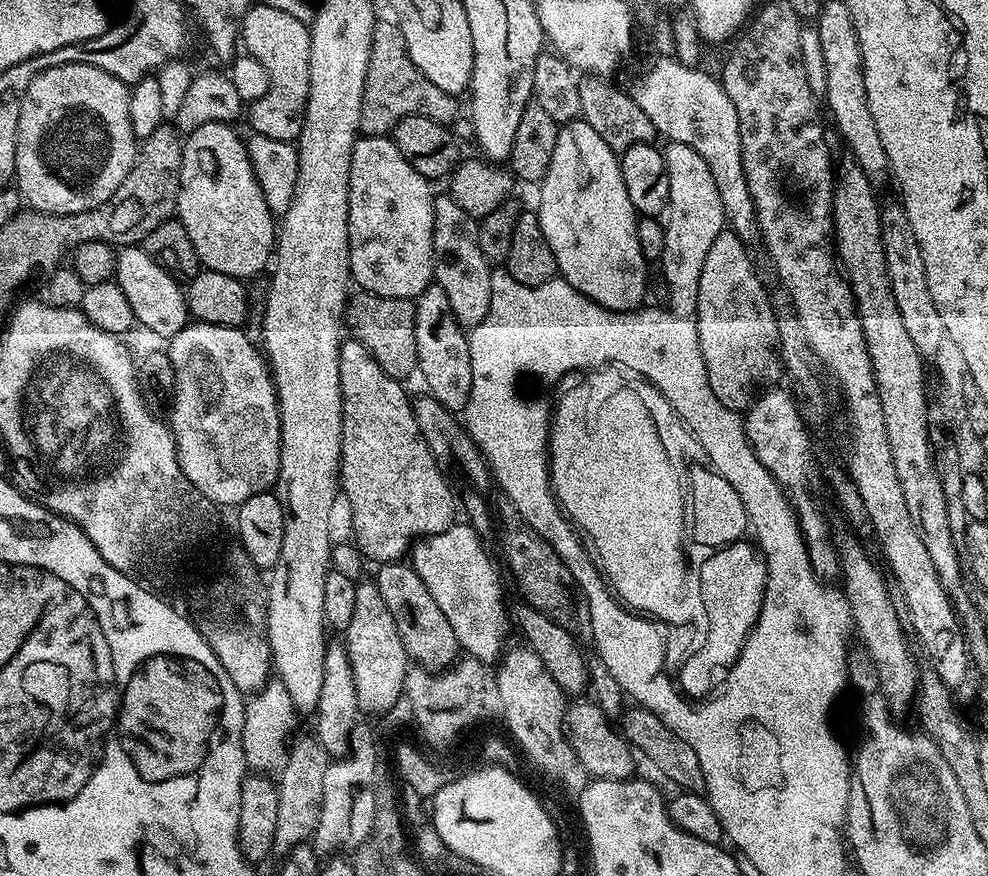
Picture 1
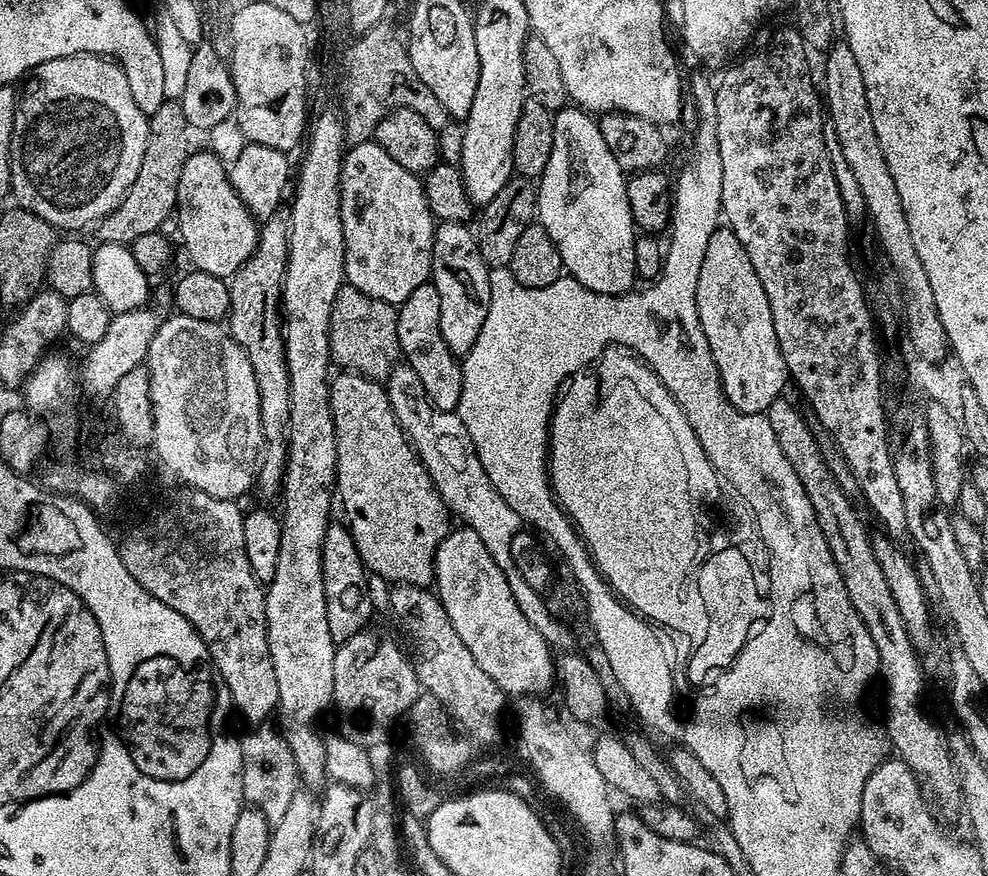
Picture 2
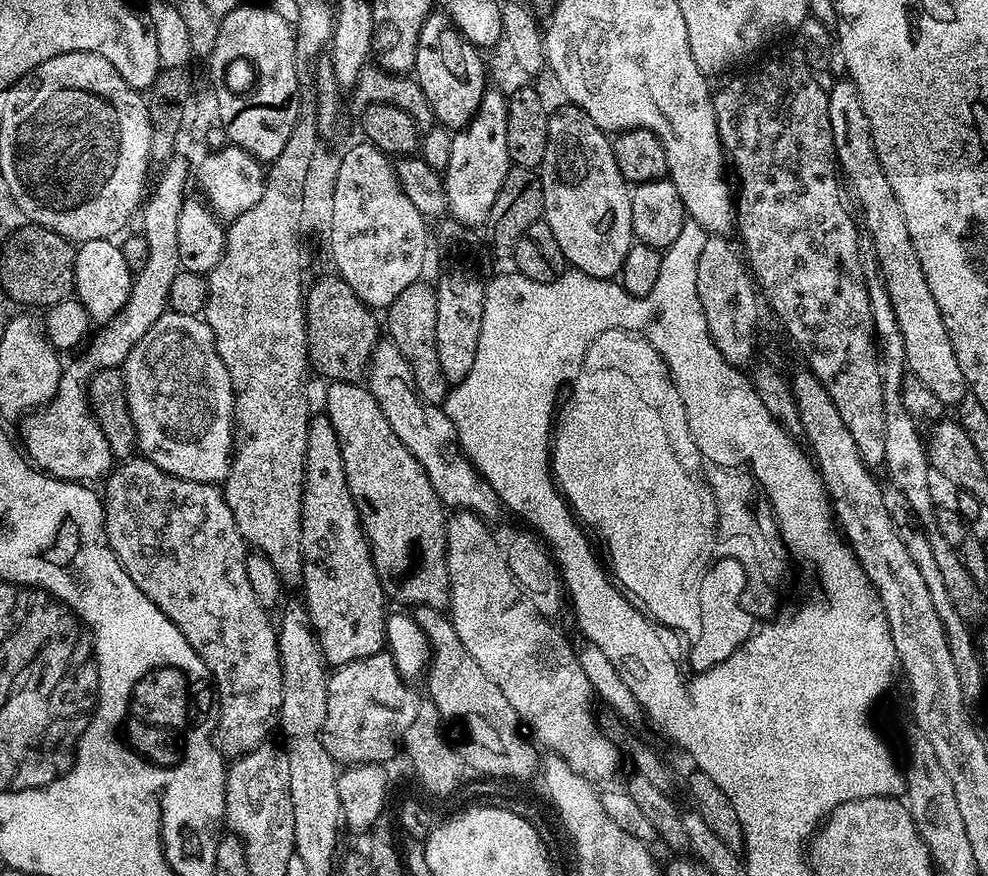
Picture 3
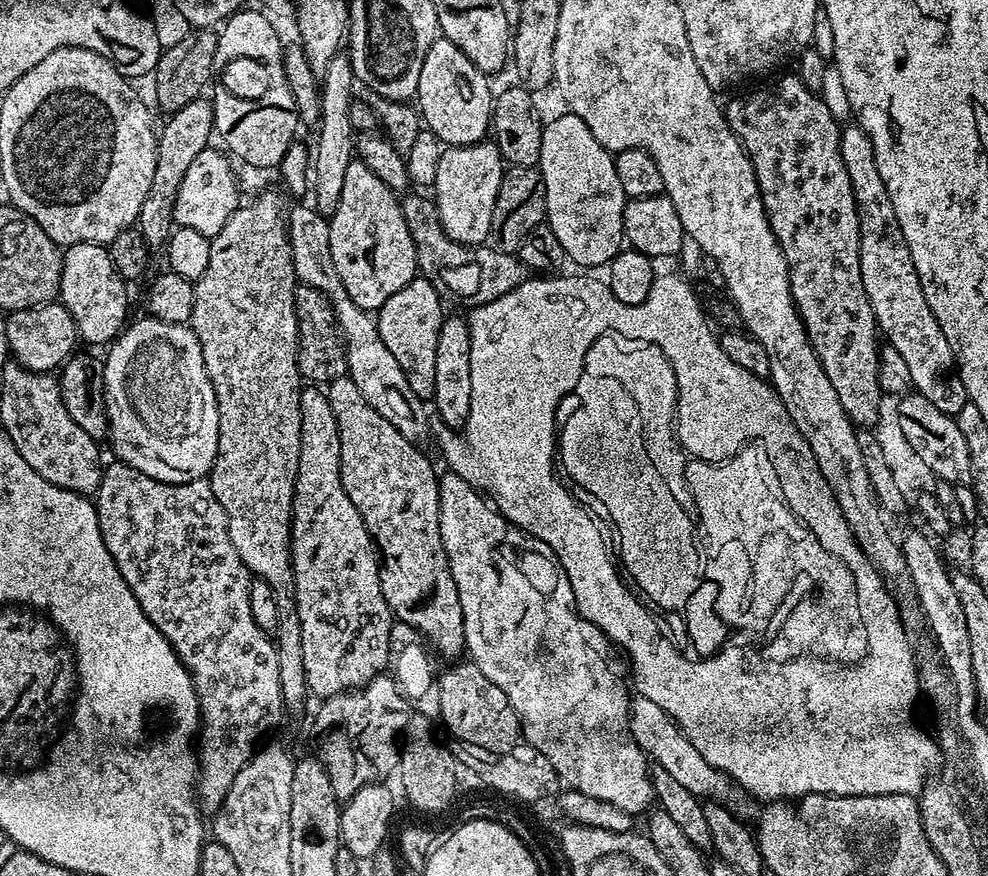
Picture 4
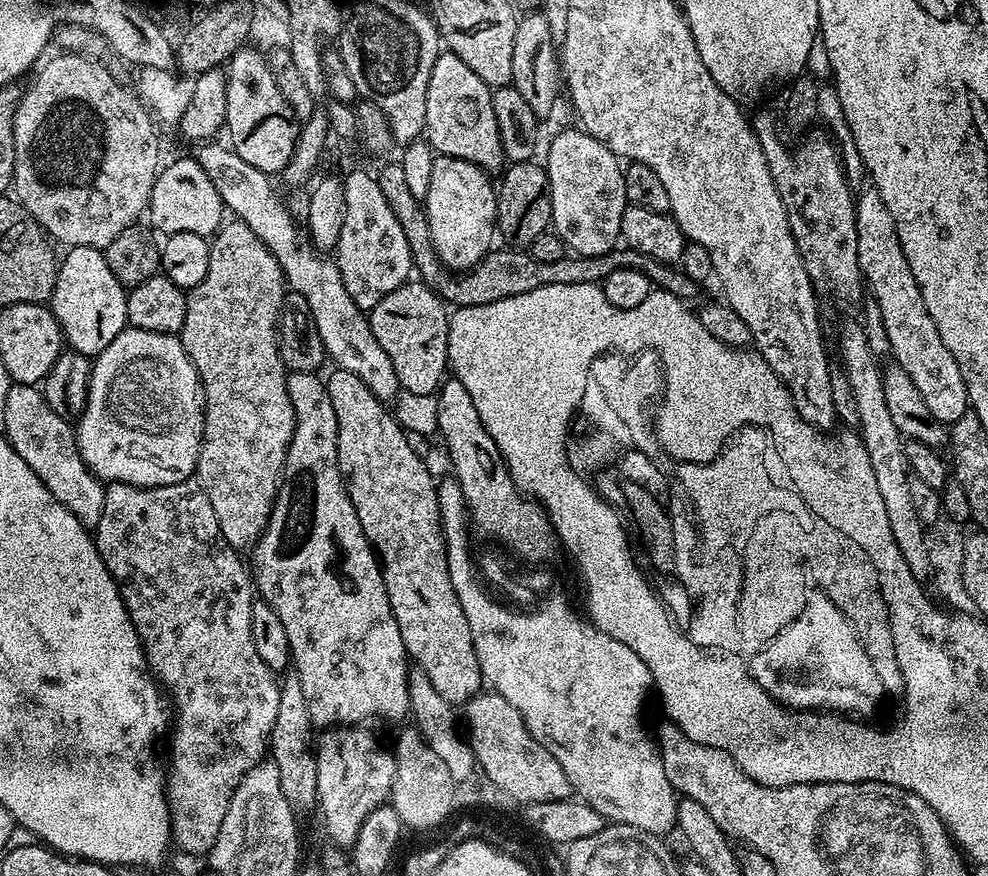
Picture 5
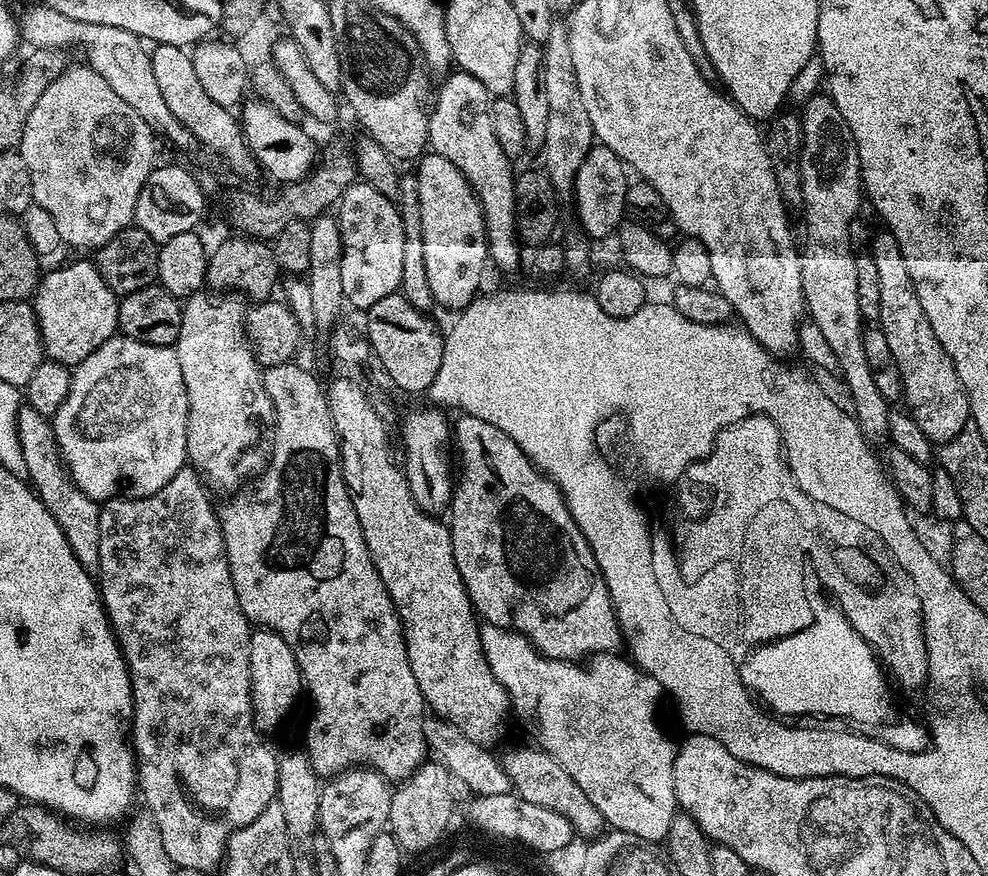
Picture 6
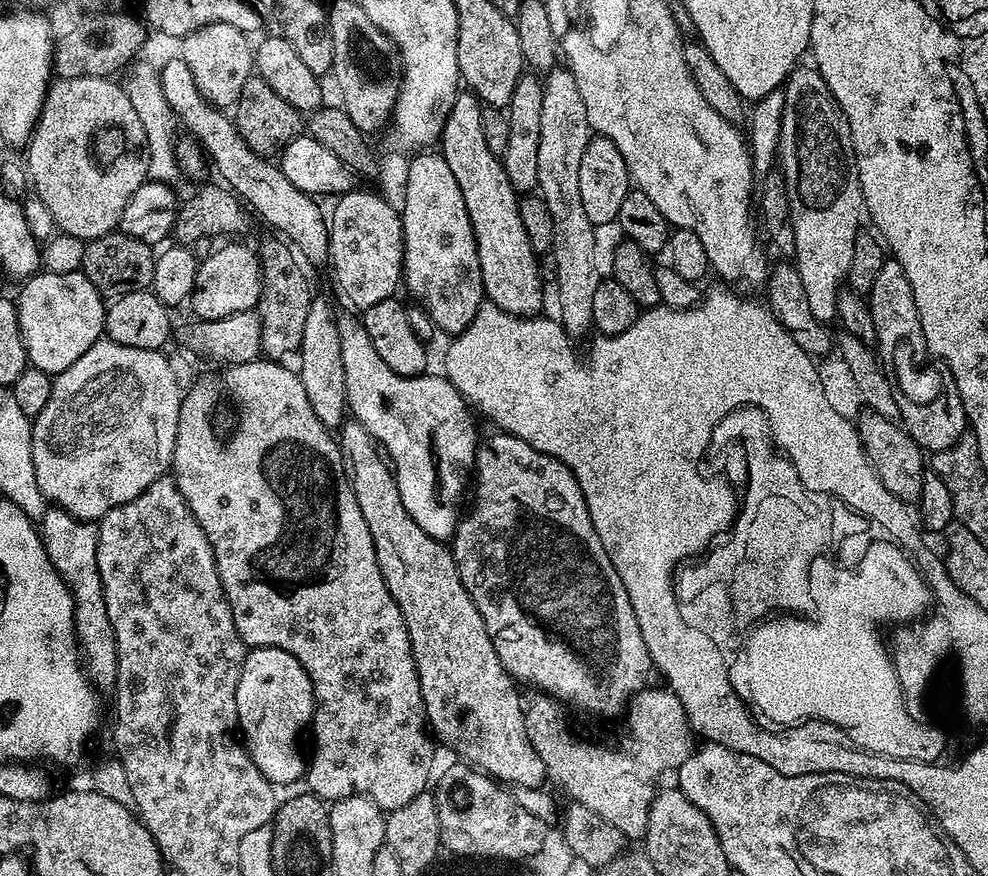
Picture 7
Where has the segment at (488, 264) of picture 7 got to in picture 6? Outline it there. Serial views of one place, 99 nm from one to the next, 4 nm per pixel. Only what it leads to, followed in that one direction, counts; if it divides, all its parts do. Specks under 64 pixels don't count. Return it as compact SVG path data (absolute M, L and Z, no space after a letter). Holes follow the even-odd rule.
M459 70L447 73L444 85L436 96L436 105L431 105L428 117L428 148L435 155L454 162L458 170L476 191L478 202L486 222L488 235L488 258L491 267L504 272L516 272L520 268L522 245L516 235L516 207L514 190L517 173L512 172L513 161L502 154L498 138L494 135L494 121L490 118L493 97L488 95L486 86L470 74Z

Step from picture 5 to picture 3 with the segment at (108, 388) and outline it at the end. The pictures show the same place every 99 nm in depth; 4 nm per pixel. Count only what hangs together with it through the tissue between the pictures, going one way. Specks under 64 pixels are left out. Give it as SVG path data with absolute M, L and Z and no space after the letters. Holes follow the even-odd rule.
M171 310L164 312L162 318L158 318L158 322L154 322L154 326L150 326L150 330L146 330L146 334L142 337L142 342L138 342L134 346L134 350L130 350L130 354L124 359L122 371L126 382L126 398L128 399L130 414L134 418L134 426L136 427L136 443L144 459L154 462L154 466L158 466L164 472L169 472L171 476L177 476L178 478L214 485L219 485L225 480L232 465L232 453L234 451L236 397L232 390L228 367L222 362L222 358L218 354L216 335L210 330L208 321L200 316L187 316Z

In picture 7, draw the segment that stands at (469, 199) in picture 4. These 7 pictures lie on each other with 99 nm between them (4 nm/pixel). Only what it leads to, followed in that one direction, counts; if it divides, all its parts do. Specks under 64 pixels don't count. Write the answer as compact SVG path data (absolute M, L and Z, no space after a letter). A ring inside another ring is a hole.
M424 150L419 154L413 155L412 158L413 160L408 164L408 177L404 180L404 208L402 204L402 223L404 226L404 270L402 273L402 284L405 289L408 287L408 292L412 295L411 299L424 308L426 314L430 314L430 318L441 333L452 332L451 334L459 334L462 330L466 330L466 326L470 326L474 314L486 300L484 283L482 282L482 270L478 262L478 246L474 238L474 230L470 226L470 214L466 214L466 201L462 199L462 190L458 190L458 181L454 178L454 173L450 171L450 166L446 166L443 155L439 151Z

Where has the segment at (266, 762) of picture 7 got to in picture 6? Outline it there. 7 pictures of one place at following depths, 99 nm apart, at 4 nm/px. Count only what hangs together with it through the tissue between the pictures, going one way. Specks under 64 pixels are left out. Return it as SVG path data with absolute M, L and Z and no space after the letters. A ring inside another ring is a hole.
M257 627L250 638L250 678L252 679L252 710L257 725L269 730L292 712L296 699L302 696L300 667L290 650L290 642L269 628Z

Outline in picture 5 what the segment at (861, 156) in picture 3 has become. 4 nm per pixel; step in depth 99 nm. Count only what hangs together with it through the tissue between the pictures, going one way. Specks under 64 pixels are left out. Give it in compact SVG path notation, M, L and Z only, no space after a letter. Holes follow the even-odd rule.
M871 186L859 189L856 202L856 233L858 234L858 262L860 274L870 296L876 300L882 312L886 333L889 334L892 347L891 359L910 374L914 386L922 393L922 402L930 409L930 414L938 418L945 426L950 426L962 414L970 411L966 382L962 382L962 370L958 370L958 362L954 362L954 354L942 346L942 338L938 338L938 326L934 326L934 318L926 310L926 302L922 302L922 294L918 290L918 282L910 270L910 262L902 254L902 242L898 242L898 230L894 226L894 218L890 218L890 210L886 210L886 202L882 202L882 194Z

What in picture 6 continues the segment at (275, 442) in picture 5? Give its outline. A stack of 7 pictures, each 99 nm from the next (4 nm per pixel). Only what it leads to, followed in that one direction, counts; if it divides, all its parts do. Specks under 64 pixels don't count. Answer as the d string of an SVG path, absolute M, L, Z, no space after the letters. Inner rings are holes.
M208 290L195 292L183 301L180 310L182 326L174 345L178 366L182 366L182 378L186 382L188 460L191 467L202 474L209 489L227 494L241 491L253 477L263 472L272 450L272 441L266 433L273 423L274 413L270 394L266 394L264 389L262 367L250 347L243 303L245 301L236 294L213 294Z

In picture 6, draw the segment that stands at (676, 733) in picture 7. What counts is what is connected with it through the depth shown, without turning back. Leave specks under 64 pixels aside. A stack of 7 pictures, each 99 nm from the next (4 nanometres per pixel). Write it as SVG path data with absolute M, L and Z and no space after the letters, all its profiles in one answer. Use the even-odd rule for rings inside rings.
M481 623L480 641L494 678L498 678L506 690L515 719L517 716L536 739L533 740L535 747L549 752L558 766L578 782L586 798L598 806L605 825L617 832L634 834L652 846L667 841L672 820L678 814L674 794L676 748L664 737L656 721L656 703L662 697L660 683L620 654L604 653L583 662L551 660L549 656L540 655L525 636L515 630L499 628L497 624Z

